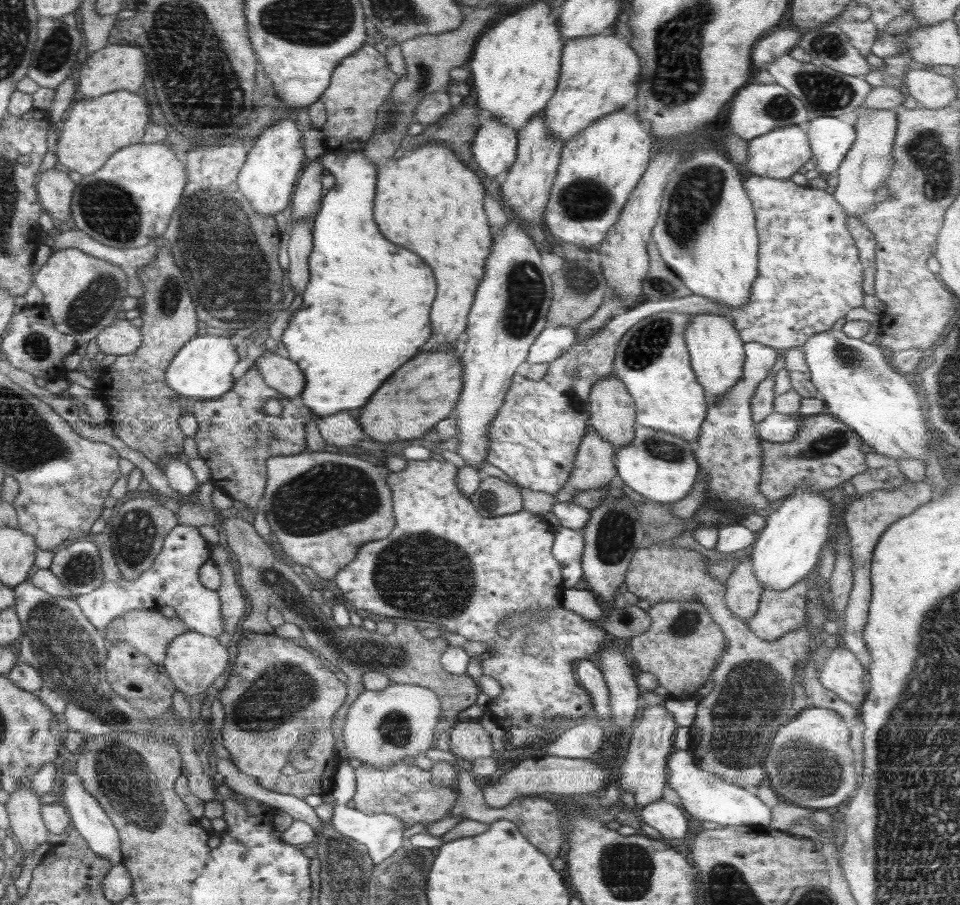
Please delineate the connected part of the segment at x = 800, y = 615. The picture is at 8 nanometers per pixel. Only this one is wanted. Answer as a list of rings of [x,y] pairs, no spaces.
[[[804,580],[786,590],[763,590],[756,614],[747,622],[748,628],[761,641],[772,642],[805,624],[808,585]]]

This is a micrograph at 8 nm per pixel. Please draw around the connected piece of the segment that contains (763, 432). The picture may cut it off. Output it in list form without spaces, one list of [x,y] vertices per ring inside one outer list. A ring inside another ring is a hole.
[[[769,414],[762,422],[755,424],[757,437],[772,442],[786,442],[797,437],[799,426],[794,415]]]

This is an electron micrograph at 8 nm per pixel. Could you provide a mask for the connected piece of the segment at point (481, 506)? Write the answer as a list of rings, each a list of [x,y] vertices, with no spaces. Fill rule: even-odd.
[[[483,476],[477,491],[470,498],[475,510],[482,517],[514,514],[523,509],[520,491],[498,478]]]

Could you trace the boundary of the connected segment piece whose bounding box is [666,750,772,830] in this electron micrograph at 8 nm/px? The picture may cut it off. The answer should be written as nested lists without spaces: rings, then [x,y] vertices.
[[[674,750],[666,762],[670,770],[668,786],[676,791],[684,809],[700,823],[708,821],[712,824],[726,826],[742,826],[744,829],[767,830],[771,824],[771,808],[749,788],[730,784],[712,772],[704,772],[696,766],[689,751]]]

